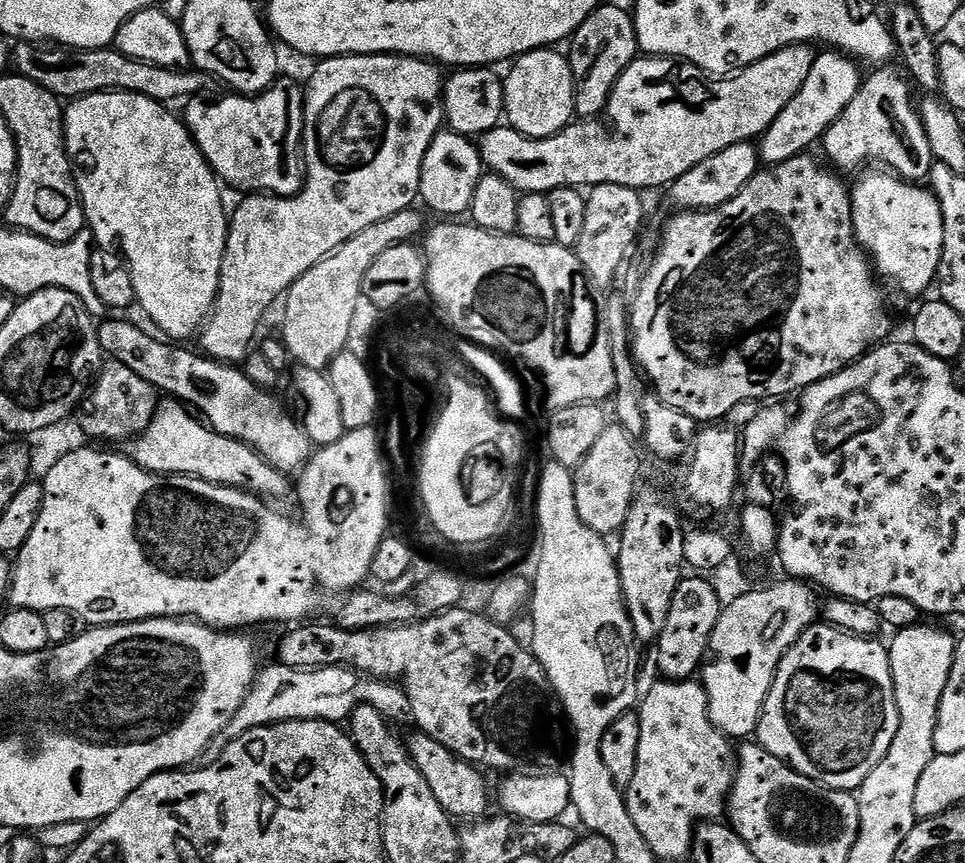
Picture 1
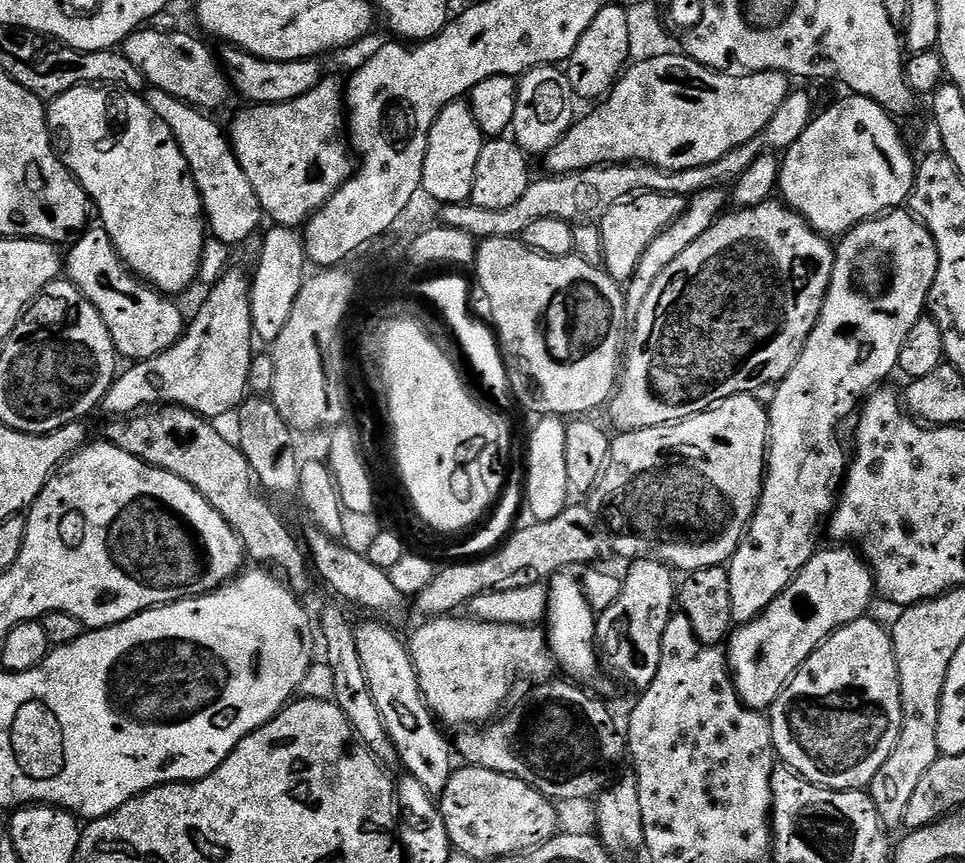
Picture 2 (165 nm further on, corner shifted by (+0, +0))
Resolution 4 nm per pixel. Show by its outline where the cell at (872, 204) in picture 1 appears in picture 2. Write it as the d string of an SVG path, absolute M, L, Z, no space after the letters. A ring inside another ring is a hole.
M893 210L885 212L883 216L875 216L872 220L863 220L858 226L854 226L839 237L834 251L836 261L832 271L832 281L822 306L822 314L810 334L798 362L794 362L790 374L786 374L786 378L777 384L777 394L772 406L768 408L768 459L764 489L760 495L752 523L747 525L744 539L741 540L738 550L732 555L731 561L727 565L730 578L732 619L737 625L749 624L754 617L760 616L766 611L770 602L774 602L774 598L778 598L778 594L782 594L782 590L786 590L786 586L790 586L790 582L800 573L802 566L806 566L806 562L812 557L813 552L817 551L816 535L822 532L822 525L825 523L826 517L836 506L838 493L850 463L849 453L847 451L844 453L844 444L840 441L840 423L848 419L851 421L857 415L858 409L866 397L881 387L887 381L884 379L891 372L897 371L896 363L898 354L902 354L902 342L906 342L906 334L910 334L914 322L918 322L920 317L925 315L926 305L929 303L928 295L934 286L934 278L938 274L938 250L934 238L929 234L928 228L908 210Z

